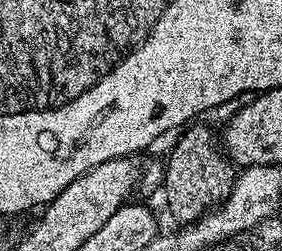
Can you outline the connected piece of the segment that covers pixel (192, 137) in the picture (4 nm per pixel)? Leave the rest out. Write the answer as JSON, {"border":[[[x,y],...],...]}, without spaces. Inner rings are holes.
{"border":[[[203,121],[184,126],[179,137],[171,156],[165,159],[161,196],[171,206],[171,215],[176,219],[176,224],[186,225],[197,222],[209,209],[218,207],[225,197],[229,197],[237,168],[221,150],[216,132],[214,135]]]}

